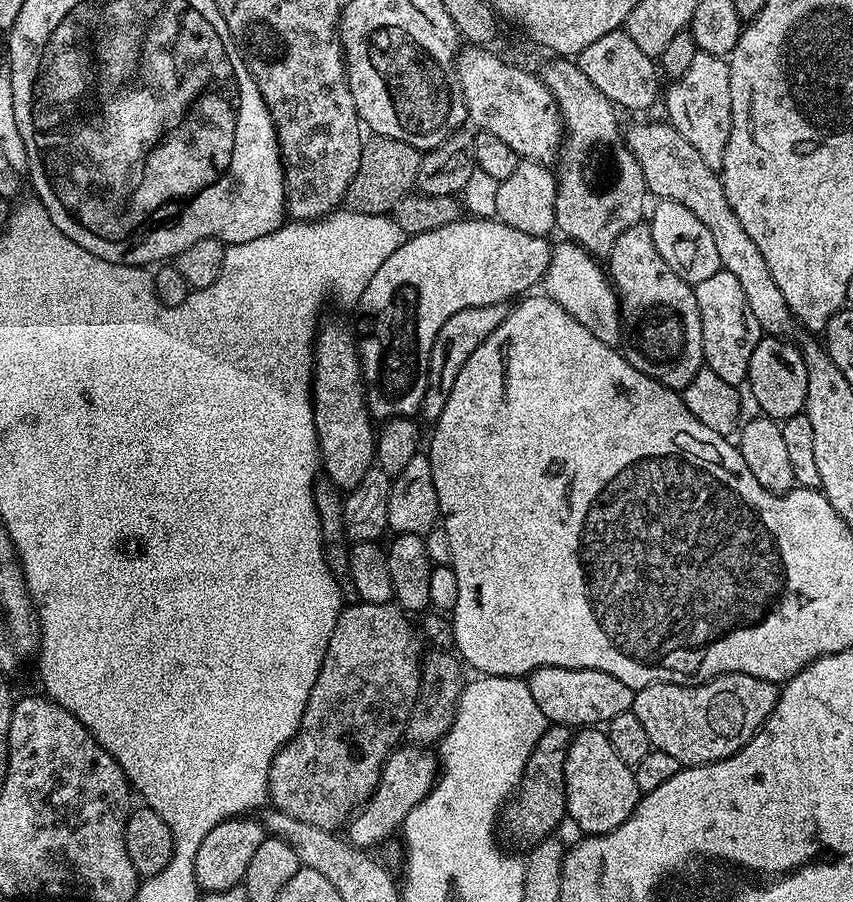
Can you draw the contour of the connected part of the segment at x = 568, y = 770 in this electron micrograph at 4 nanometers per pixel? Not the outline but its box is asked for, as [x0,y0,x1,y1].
[564,726,642,836]

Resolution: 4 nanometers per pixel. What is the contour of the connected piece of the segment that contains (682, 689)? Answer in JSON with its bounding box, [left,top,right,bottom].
[631,672,778,766]

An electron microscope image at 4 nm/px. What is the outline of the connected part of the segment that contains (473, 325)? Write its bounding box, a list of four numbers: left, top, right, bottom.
[419,303,509,422]

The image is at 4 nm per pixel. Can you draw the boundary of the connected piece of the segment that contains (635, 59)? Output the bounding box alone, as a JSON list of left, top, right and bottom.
[575,30,662,114]

